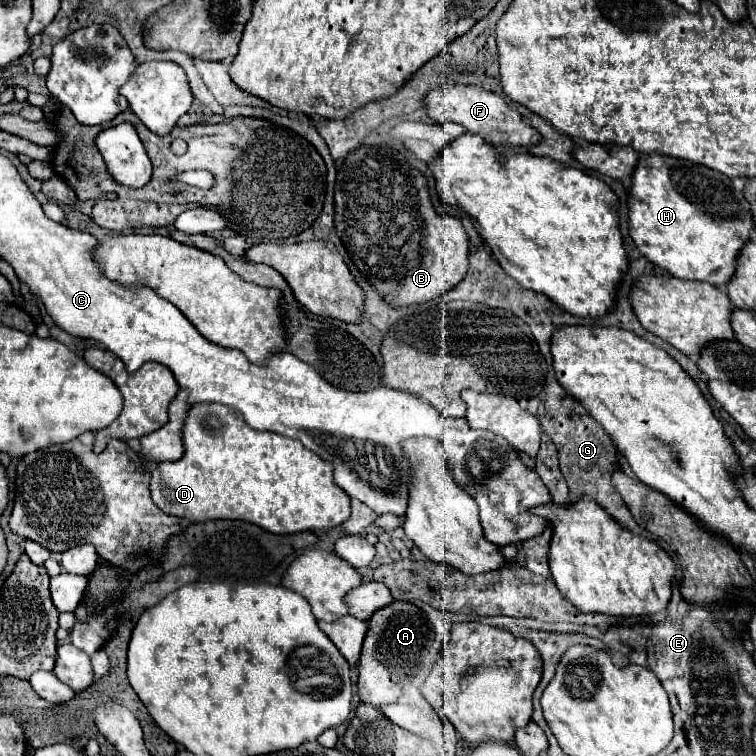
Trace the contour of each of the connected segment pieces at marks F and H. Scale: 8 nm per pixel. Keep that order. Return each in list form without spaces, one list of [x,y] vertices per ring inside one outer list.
[[[453,85],[453,87],[445,87],[445,89],[435,89],[435,91],[427,93],[425,107],[437,123],[447,123],[447,121],[459,123],[469,133],[481,135],[489,145],[497,147],[499,151],[507,151],[511,147],[519,149],[519,147],[527,147],[527,145],[537,145],[541,141],[539,131],[533,129],[531,125],[527,125],[521,119],[521,115],[505,103],[503,97],[499,97],[491,91],[485,91],[483,87]]]
[[[653,153],[641,157],[633,173],[629,187],[629,219],[629,233],[637,249],[653,265],[659,265],[677,279],[705,281],[711,285],[727,285],[731,281],[735,275],[737,257],[755,229],[749,201],[745,199],[743,191],[733,187],[729,177],[691,161]]]

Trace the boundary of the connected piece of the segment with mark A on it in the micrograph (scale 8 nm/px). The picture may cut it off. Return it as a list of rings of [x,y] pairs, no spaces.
[[[393,601],[391,605],[379,609],[369,619],[369,631],[363,643],[361,659],[359,659],[359,697],[363,703],[369,703],[373,707],[383,707],[389,703],[395,703],[403,693],[403,683],[409,677],[411,669],[417,667],[429,647],[433,645],[435,629],[427,615],[413,603],[407,601]]]

